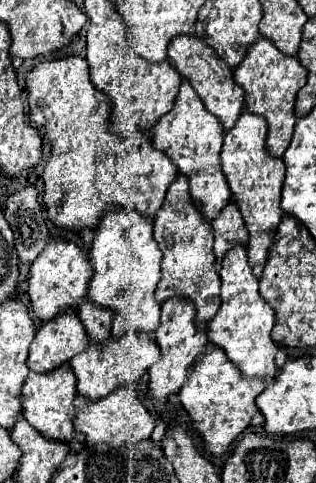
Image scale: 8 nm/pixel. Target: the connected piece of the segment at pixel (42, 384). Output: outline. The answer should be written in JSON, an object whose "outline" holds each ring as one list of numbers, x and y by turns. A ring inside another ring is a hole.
{"outline":[[69,363,61,365,59,369,51,373,29,373,25,385,23,385,23,417,29,421,31,427,35,427,43,437,71,443,75,439,73,419,75,419,75,395,77,395,77,379,69,367]]}

